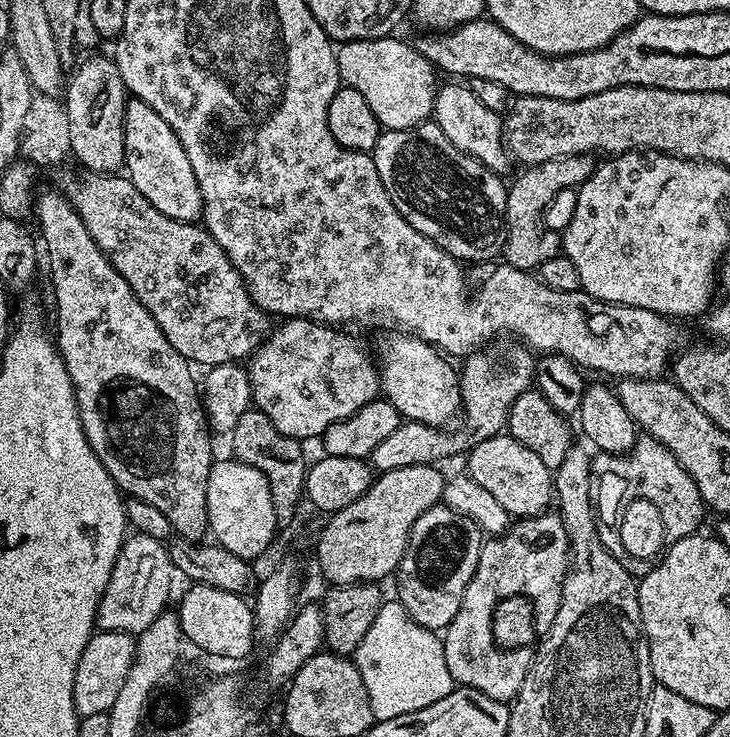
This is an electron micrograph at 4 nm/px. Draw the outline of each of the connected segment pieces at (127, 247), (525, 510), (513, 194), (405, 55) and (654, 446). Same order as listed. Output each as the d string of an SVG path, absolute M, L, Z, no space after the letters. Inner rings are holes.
M88 172L85 177L84 184L74 181L66 195L86 222L90 238L158 322L166 342L196 366L247 361L267 340L270 316L250 298L243 278L207 228L166 218L138 194L127 175Z
M501 434L486 438L470 449L466 459L467 475L478 482L482 490L487 490L494 497L494 502L498 502L502 505L502 510L508 512L509 517L539 516L553 503L553 469L548 468L546 462L542 462L542 458L534 454L534 450L526 450L526 446L522 446L522 442L518 442L513 436Z
M563 156L550 162L534 164L523 169L524 172L508 188L506 198L506 214L504 215L504 250L503 263L523 268L525 270L539 269L546 258L554 258L561 251L562 240L559 235L552 232L543 232L540 223L544 220L544 211L548 203L559 194L563 188L579 189L581 184L587 182L594 171L593 157Z
M395 35L377 40L349 40L336 48L336 65L347 87L366 98L381 129L397 132L425 123L432 116L438 83L437 69L411 44Z
M651 438L637 439L636 445L623 456L596 452L590 470L590 498L596 529L608 547L608 553L618 558L618 562L633 574L643 574L650 567L650 560L635 556L628 549L628 544L636 540L635 532L644 535L640 540L644 548L650 547L652 540L667 546L693 535L706 513L705 502L694 478L690 478L669 448Z

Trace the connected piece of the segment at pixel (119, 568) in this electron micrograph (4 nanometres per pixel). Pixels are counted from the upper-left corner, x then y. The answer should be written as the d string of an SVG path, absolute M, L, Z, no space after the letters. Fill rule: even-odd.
M133 531L120 547L110 582L96 611L96 628L102 632L139 634L169 607L174 569L165 541Z

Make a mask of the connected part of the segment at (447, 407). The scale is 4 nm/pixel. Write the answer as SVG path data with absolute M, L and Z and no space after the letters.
M392 330L380 340L380 360L378 356L378 371L380 373L380 391L383 399L397 408L405 421L417 420L419 424L428 424L432 428L444 428L451 425L452 419L457 419L461 411L460 378L457 369L452 369L453 361L441 352L435 344L428 344L420 336L414 336L407 330Z

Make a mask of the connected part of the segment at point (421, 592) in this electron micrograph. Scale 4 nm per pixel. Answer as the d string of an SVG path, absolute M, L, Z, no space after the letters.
M442 502L427 508L412 523L408 545L402 554L402 562L396 567L394 581L400 595L398 602L418 626L443 630L454 614L458 614L466 586L476 573L481 543L480 529Z

